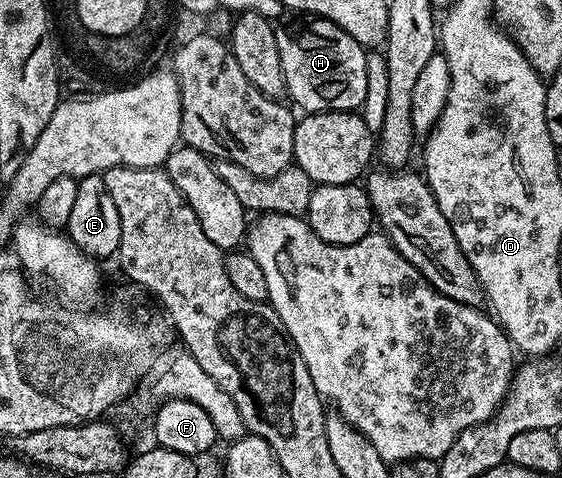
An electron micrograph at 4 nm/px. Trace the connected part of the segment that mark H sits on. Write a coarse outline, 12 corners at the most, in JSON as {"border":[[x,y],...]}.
{"border":[[328,19],[276,30],[296,108],[358,112],[368,52]]}

